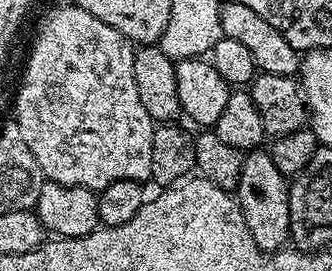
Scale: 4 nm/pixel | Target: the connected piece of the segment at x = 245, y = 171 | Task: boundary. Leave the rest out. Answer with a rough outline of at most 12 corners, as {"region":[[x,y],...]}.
{"region":[[249,151],[234,195],[263,252],[290,240],[289,181]]}

